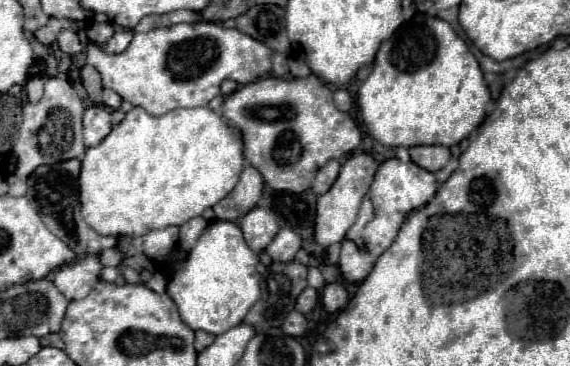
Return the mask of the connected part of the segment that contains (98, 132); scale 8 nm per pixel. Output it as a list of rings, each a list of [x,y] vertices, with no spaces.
[[[89,106],[83,116],[85,146],[97,146],[111,132],[111,110],[105,106]]]

